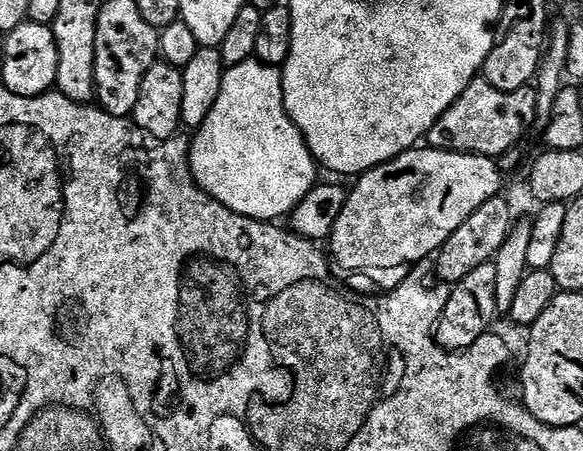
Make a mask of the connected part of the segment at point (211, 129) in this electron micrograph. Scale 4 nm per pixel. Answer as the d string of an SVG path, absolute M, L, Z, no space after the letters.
M251 60L223 73L222 91L208 120L193 131L190 171L208 196L257 222L285 219L314 190L320 167L288 116L279 67Z

